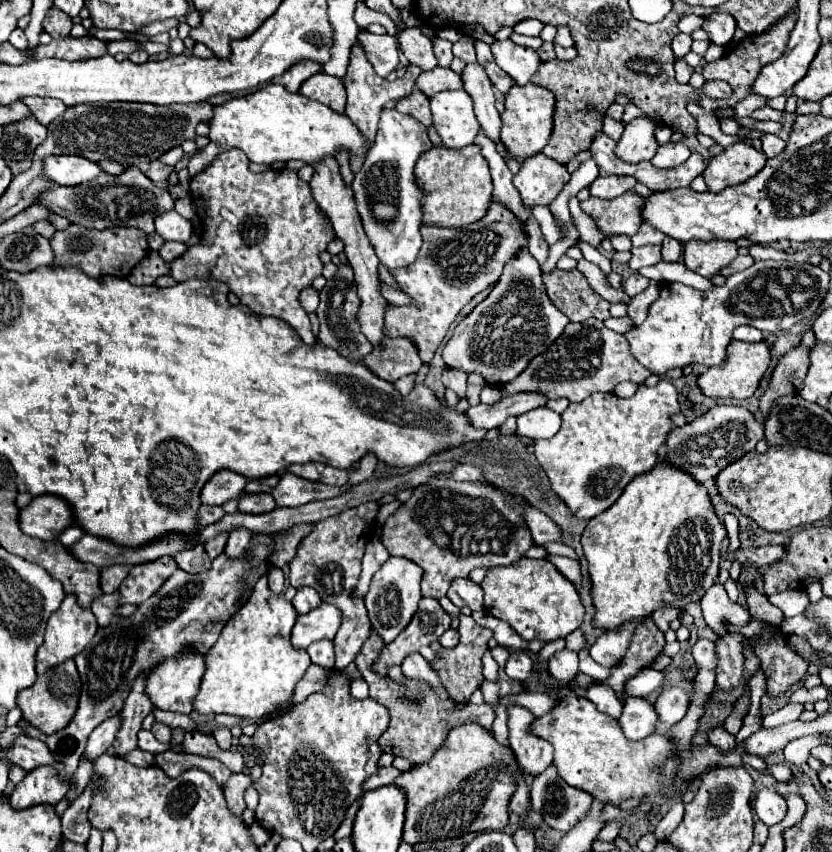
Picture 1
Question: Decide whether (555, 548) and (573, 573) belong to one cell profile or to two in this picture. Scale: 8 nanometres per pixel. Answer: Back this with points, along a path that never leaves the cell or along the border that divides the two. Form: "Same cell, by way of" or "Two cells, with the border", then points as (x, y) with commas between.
Two cells, with the border (549, 555), (569, 557), (569, 559), (575, 559), (575, 561), (578, 561)

